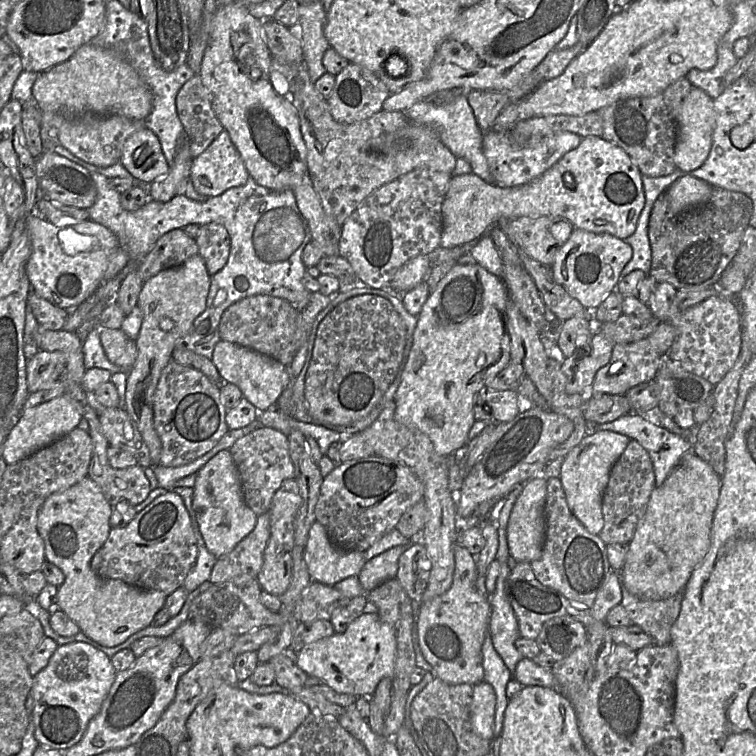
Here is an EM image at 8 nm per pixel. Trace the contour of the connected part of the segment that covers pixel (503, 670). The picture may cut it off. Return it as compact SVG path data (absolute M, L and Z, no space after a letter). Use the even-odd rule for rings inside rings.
M489 632L482 645L484 681L490 683L496 696L495 717L494 717L494 737L501 736L505 710L508 705L506 687L512 679L508 667L503 662L495 650Z

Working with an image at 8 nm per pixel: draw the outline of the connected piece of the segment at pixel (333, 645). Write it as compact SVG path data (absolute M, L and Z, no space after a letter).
M363 613L344 633L335 633L306 645L297 653L297 664L309 677L325 681L339 693L371 696L383 678L393 678L396 647L396 630L383 622L377 613Z

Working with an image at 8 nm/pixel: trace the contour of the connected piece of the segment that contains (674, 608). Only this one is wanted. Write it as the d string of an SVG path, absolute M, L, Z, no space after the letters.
M623 587L620 605L627 611L633 625L640 626L653 638L655 646L664 646L670 643L670 629L680 613L682 600L683 591L664 600L649 600L632 595Z

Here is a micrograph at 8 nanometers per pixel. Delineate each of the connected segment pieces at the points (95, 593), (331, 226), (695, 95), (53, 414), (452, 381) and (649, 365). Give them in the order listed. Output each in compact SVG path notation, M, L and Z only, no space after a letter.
M87 476L73 486L51 494L39 509L37 518L38 532L44 541L45 560L61 569L65 576L63 584L58 587L56 607L72 619L88 638L106 647L118 646L137 631L152 625L167 598L162 591L145 590L122 580L102 578L92 570L90 562L109 536L112 511L113 506L106 500L100 487Z
M309 176L292 188L300 212L306 219L312 240L318 243L324 256L339 255L342 225L327 216Z
M691 86L690 92L682 101L676 119L677 137L674 150L676 169L689 173L703 165L711 149L715 126L714 99L710 98L703 90Z
M66 393L32 408L23 409L4 444L3 458L6 464L13 465L51 445L77 428L82 418L79 405Z
M456 264L431 290L429 297L417 316L417 324L413 333L413 344L409 351L407 361L402 368L401 381L395 393L395 412L396 421L406 425L415 426L425 433L433 442L436 452L447 456L454 453L457 449L465 447L469 442L469 431L476 421L473 414L473 405L476 395L484 391L486 383L502 371L510 362L510 336L508 331L508 315L506 311L507 302L510 299L504 281L479 264Z
M648 338L613 345L609 362L595 374L593 394L624 395L631 388L653 380L659 356Z

